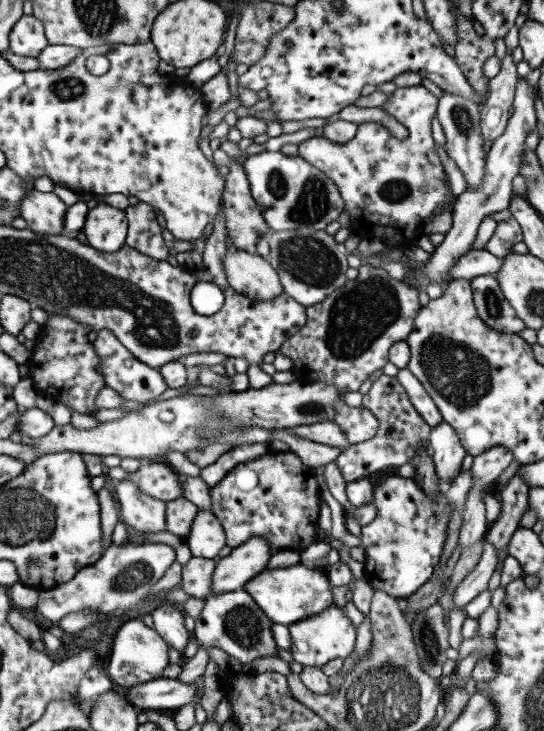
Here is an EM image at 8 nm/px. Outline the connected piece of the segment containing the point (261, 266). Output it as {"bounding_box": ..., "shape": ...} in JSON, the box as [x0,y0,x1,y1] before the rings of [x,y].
{"bounding_box":[221,250,283,301],"shape":[[[227,250],[221,257],[227,285],[240,295],[259,301],[283,292],[279,278],[267,258],[244,250]]]}

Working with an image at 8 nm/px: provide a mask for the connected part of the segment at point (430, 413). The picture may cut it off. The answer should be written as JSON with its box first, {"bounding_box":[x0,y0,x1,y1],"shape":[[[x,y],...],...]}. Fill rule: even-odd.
{"bounding_box":[394,367,442,429],"shape":[[[405,367],[399,369],[394,378],[405,390],[409,403],[417,414],[419,414],[419,417],[431,429],[438,426],[442,422],[442,417],[435,407],[435,404],[431,401],[431,398],[426,394],[421,384],[415,379],[415,376]]]}

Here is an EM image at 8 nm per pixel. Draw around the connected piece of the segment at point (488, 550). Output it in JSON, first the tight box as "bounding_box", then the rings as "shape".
{"bounding_box":[452,542,497,609],"shape":[[[483,542],[479,562],[475,568],[466,574],[461,581],[455,586],[452,594],[455,608],[463,609],[463,606],[470,600],[473,600],[479,592],[487,588],[489,577],[497,564],[497,554],[491,542]]]}

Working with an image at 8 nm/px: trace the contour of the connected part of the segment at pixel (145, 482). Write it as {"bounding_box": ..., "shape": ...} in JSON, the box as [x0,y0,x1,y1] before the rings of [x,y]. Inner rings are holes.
{"bounding_box":[104,463,182,503],"shape":[[[140,463],[137,470],[130,473],[122,468],[106,467],[104,474],[108,483],[121,479],[131,479],[137,489],[146,496],[167,503],[177,498],[182,498],[181,483],[178,473],[168,464]]]}

